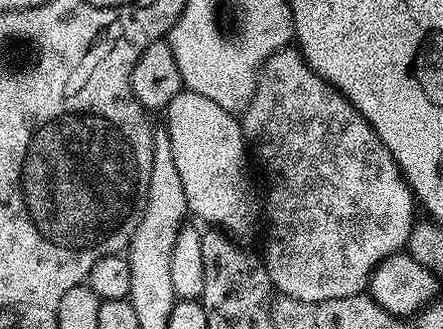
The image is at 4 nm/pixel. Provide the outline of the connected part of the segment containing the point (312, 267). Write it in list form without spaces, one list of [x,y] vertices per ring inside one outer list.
[[[288,47],[280,49],[267,62],[263,64],[263,72],[259,75],[259,82],[255,88],[253,99],[242,110],[241,124],[243,127],[243,138],[247,141],[247,148],[250,156],[259,164],[259,169],[263,172],[263,177],[267,180],[267,197],[265,193],[265,225],[267,221],[267,242],[261,248],[263,262],[267,264],[269,279],[272,286],[282,296],[292,297],[305,303],[317,303],[318,301],[328,301],[329,299],[345,299],[349,295],[363,293],[370,286],[371,276],[376,267],[387,257],[392,257],[406,246],[409,239],[409,231],[414,227],[417,220],[417,202],[415,194],[407,185],[407,180],[403,177],[403,172],[397,167],[393,155],[389,155],[389,149],[377,135],[377,131],[341,95],[341,91],[334,89],[321,75],[317,75],[307,66],[307,60],[298,48]]]

